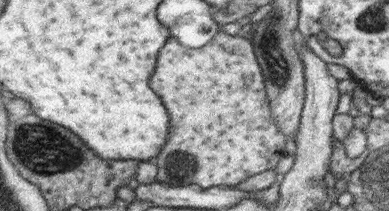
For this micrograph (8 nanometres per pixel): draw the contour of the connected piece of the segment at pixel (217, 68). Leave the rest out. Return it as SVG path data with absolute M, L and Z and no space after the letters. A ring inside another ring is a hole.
M222 30L218 31L206 46L199 49L186 48L170 37L166 47L158 53L156 69L150 77L150 89L160 95L160 99L164 101L164 105L168 109L168 115L170 115L168 141L166 141L164 149L160 151L160 155L152 159L154 164L158 163L158 176L155 181L162 185L164 183L166 185L170 183L192 185L194 183L202 189L208 189L212 185L233 187L246 181L249 177L277 169L277 164L286 154L286 149L284 149L286 139L284 134L278 130L274 117L272 117L272 111L270 111L270 105L266 99L264 77L256 63L254 50L255 48L247 40L247 36L229 36ZM256 135L262 135L262 141L256 141Z

